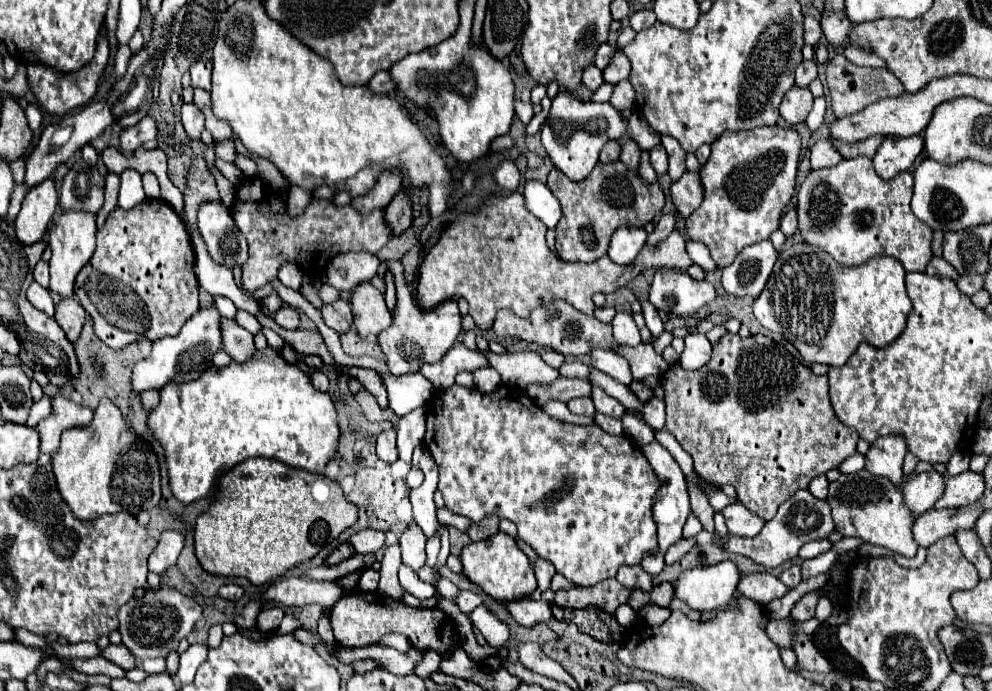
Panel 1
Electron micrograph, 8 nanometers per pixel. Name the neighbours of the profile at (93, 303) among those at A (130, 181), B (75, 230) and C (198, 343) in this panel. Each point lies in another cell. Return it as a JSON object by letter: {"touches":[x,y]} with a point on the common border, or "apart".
{"A":{"touches":[131,207]},"B":{"touches":[86,263]},"C":{"touches":[181,326]}}

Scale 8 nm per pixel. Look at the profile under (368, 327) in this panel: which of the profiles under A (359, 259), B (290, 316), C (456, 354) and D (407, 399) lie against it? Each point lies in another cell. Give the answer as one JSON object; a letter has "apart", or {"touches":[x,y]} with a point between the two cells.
{"A":{"touches":[359,284]},"B":"apart","C":"apart","D":"apart"}

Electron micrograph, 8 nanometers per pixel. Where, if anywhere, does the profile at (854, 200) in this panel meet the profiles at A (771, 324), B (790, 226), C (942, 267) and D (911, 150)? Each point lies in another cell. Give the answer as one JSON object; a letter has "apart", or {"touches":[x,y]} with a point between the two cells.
{"A":{"touches":[854,265]},"B":{"touches":[797,216]},"C":{"touches":[927,262]},"D":{"touches":[881,177]}}

